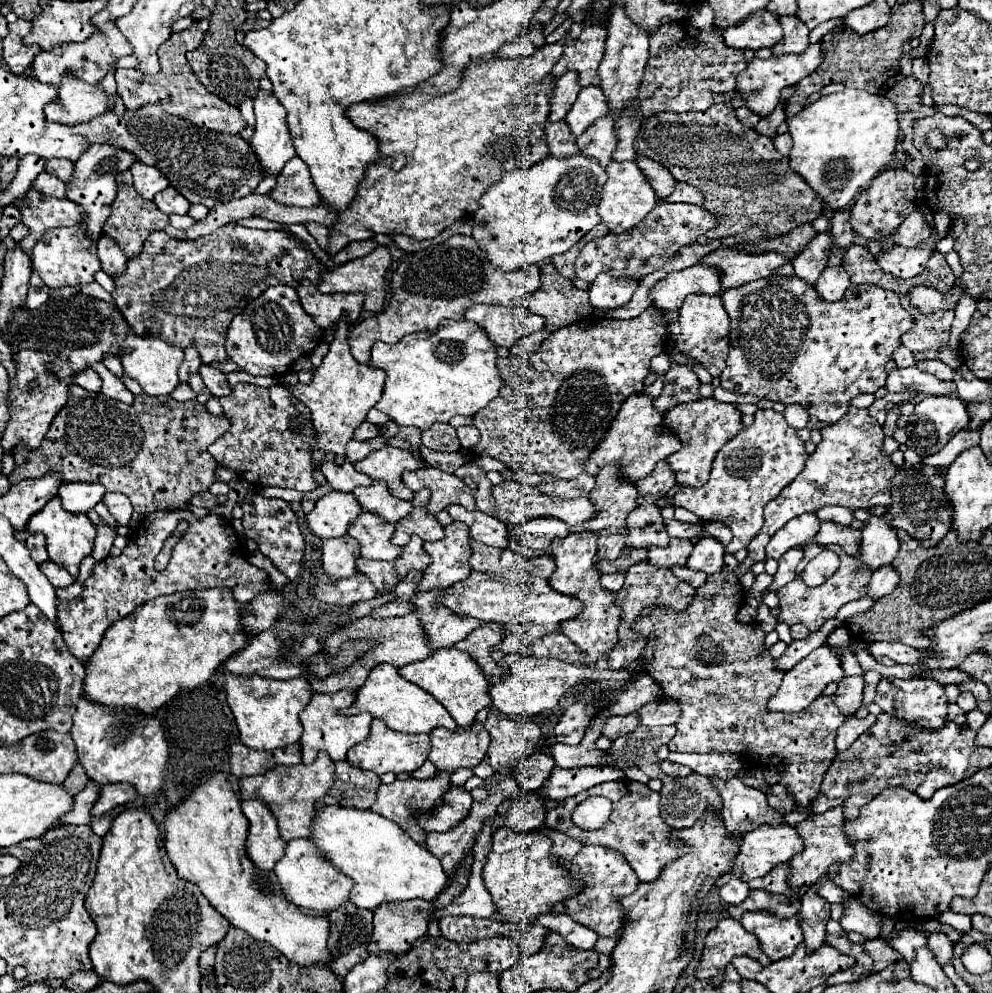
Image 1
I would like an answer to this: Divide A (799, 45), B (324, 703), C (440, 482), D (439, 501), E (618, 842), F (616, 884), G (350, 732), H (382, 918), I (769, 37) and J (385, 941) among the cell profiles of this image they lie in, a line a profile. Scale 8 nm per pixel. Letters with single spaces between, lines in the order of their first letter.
A
B G
C D
E
F
H J
I

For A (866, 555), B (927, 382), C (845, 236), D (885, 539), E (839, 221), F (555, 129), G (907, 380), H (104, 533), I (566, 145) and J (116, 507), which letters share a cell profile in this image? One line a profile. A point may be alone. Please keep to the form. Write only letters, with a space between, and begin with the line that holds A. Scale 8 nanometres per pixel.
A D
B G
C E
F I
H
J

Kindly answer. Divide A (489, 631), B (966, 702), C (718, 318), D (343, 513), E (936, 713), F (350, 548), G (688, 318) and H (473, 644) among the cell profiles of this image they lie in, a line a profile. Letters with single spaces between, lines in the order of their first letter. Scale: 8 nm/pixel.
A H
B
C G
D
E
F

